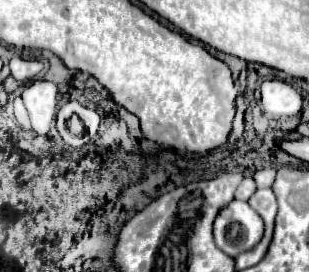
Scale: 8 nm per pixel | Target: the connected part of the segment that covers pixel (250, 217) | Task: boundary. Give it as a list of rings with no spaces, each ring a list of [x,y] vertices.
[[[233,200],[225,206],[215,220],[215,244],[229,256],[243,254],[261,242],[263,222],[257,212],[247,204]]]

